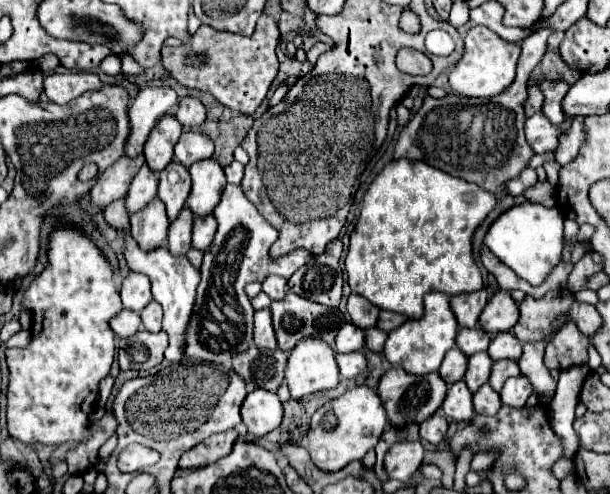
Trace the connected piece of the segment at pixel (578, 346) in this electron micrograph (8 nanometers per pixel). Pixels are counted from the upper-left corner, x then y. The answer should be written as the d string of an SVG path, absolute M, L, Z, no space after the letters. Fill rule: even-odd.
M568 322L548 342L544 354L544 366L550 370L584 366L588 362L588 346L590 346L590 338L582 334L574 322Z

